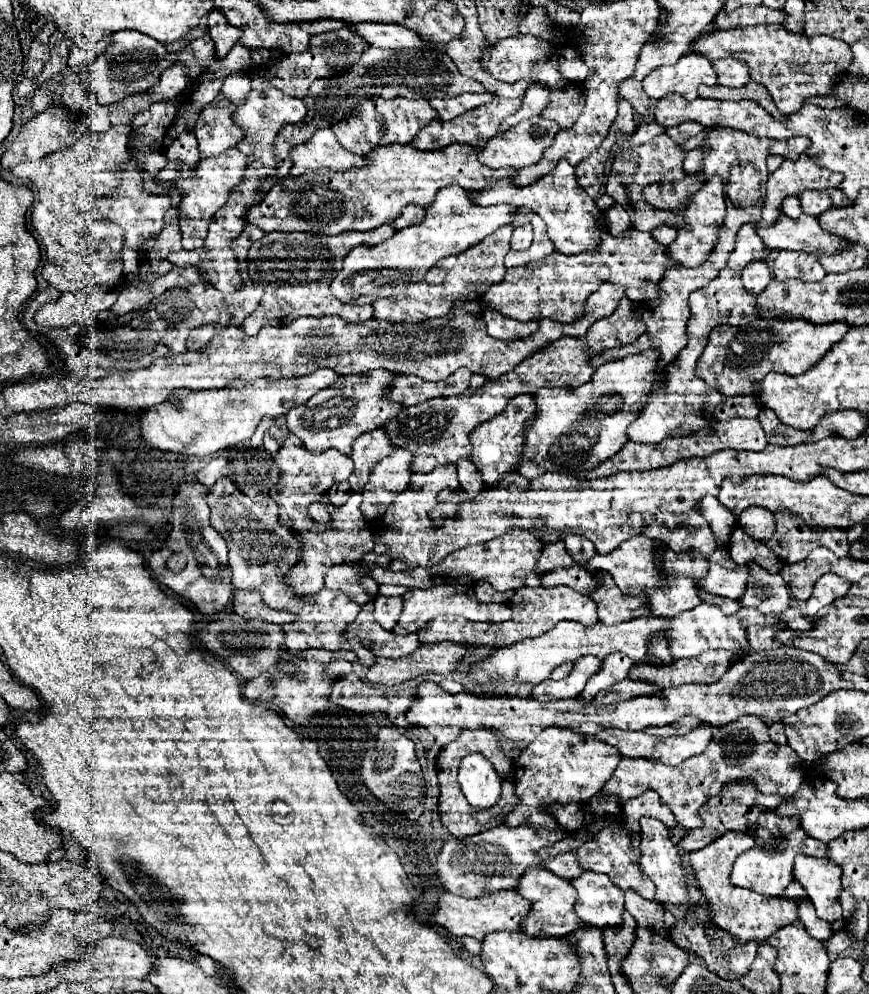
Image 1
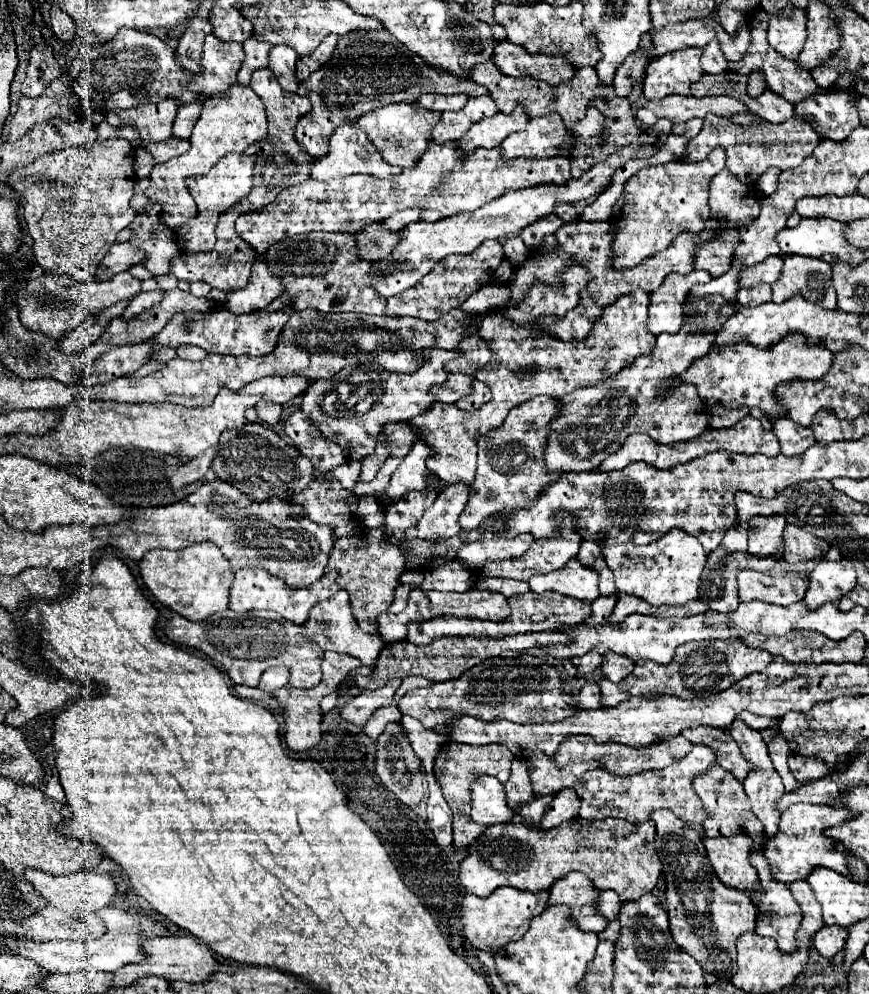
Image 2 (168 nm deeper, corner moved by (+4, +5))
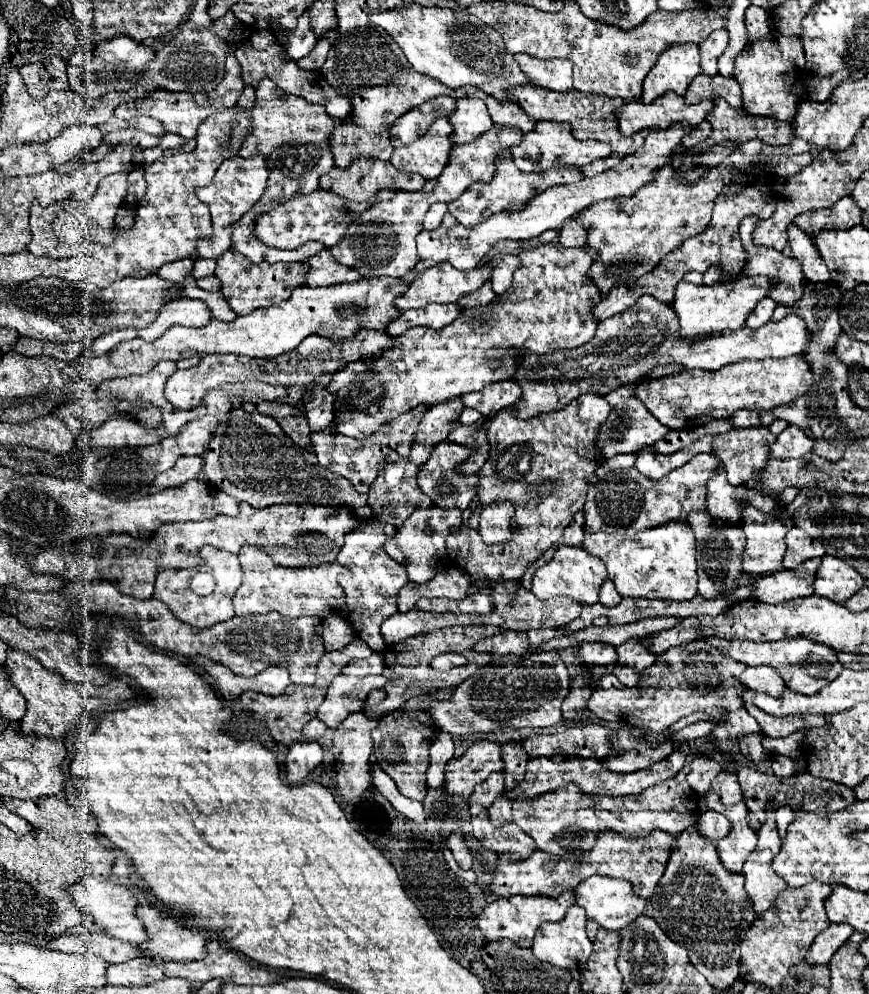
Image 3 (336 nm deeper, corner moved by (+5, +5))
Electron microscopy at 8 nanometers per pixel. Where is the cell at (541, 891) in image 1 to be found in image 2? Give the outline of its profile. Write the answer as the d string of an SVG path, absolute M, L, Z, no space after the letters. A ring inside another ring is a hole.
M579 871L569 873L567 877L555 881L547 889L547 893L549 893L549 907L569 905L571 919L579 929L593 931L593 933L599 933L605 929L607 921L603 921L603 917L599 917L591 907L595 901L597 889L585 873L579 873Z

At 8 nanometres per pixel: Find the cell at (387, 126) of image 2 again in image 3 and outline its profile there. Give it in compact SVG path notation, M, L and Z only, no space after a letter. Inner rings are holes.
M438 117L428 129L426 137L414 141L414 145L398 147L392 153L390 163L402 173L418 173L424 179L436 179L450 161L452 151L452 125L446 117Z

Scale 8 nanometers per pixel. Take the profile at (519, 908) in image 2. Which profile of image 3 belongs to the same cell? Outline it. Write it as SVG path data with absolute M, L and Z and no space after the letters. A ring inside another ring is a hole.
M566 891L560 899L552 899L552 897L522 897L522 895L514 895L508 899L498 899L492 905L486 905L480 919L478 919L478 927L484 933L484 937L488 941L498 941L498 939L512 939L516 945L520 947L530 947L532 945L532 937L536 933L536 929L546 923L546 921L562 921L562 917L566 915L568 907L572 907L576 903L576 895L574 891Z

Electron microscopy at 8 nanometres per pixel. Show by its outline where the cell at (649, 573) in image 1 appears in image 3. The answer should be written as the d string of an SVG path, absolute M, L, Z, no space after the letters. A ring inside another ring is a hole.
M668 521L660 527L646 529L634 537L614 537L608 533L586 533L582 547L600 557L608 569L608 579L616 585L618 595L622 597L648 597L648 599L674 599L684 601L698 593L696 577L696 541L692 529L682 521Z

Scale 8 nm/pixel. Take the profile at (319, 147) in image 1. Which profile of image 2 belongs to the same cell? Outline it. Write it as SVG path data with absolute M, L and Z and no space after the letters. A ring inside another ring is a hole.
M345 123L345 125L339 125L331 133L327 155L315 157L311 161L311 177L317 179L317 181L329 181L329 179L335 179L335 177L345 177L345 175L355 175L355 173L365 173L365 175L373 175L373 177L383 179L383 177L401 173L401 169L395 169L393 165L385 163L379 157L377 149L367 141L367 135L361 129L357 129L353 123Z

